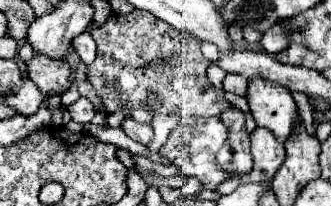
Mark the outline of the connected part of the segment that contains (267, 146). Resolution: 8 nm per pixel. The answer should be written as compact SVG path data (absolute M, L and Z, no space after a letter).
M256 127L252 131L252 159L254 167L242 181L270 181L284 163L284 145L266 127Z

